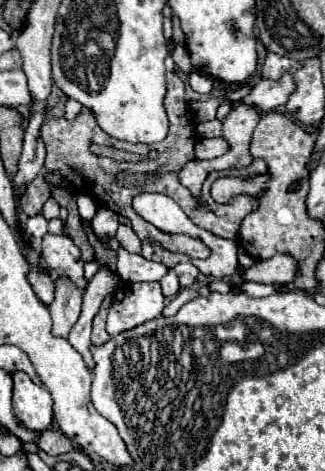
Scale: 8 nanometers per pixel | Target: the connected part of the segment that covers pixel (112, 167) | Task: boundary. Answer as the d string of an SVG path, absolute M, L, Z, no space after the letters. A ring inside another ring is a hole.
M169 72L167 74L167 94L165 94L165 102L163 102L165 110L167 110L167 118L169 118L169 134L163 142L159 144L131 144L131 142L123 142L117 140L109 134L105 134L101 130L101 126L97 124L95 116L91 112L83 112L79 114L75 120L67 120L67 118L49 118L43 122L41 126L41 138L45 142L45 150L47 150L47 158L45 158L45 172L59 172L65 180L67 186L75 192L85 192L89 194L97 206L105 206L109 210L113 210L115 214L127 216L131 220L131 228L133 232L139 236L139 240L149 240L149 242L157 242L161 246L165 246L165 250L175 252L173 248L173 236L163 234L161 230L157 230L153 224L145 222L133 208L131 208L131 200L139 194L139 192L161 192L169 198L173 198L183 212L201 228L227 238L227 240L237 240L239 236L239 226L243 222L243 218L247 214L251 214L257 208L257 198L253 196L235 196L231 202L227 204L217 204L209 190L211 184L221 178L221 176L241 176L241 178L255 178L259 174L267 174L267 166L263 160L253 160L253 164L249 168L243 170L223 170L223 172L213 172L205 184L203 184L203 200L209 208L203 208L197 204L197 200L189 194L187 188L183 188L177 180L177 172L189 162L193 160L193 146L195 146L195 120L189 114L185 102L183 102L183 80L175 74ZM91 144L101 144L101 146L113 146L117 150L127 150L131 154L139 156L139 162L117 162L117 160L109 160L109 158L99 158L95 156L89 148Z

